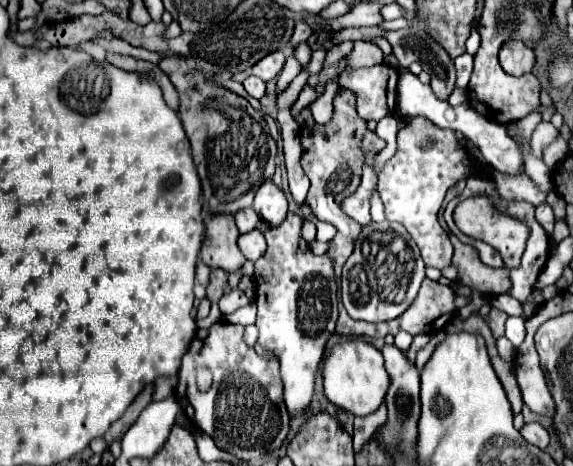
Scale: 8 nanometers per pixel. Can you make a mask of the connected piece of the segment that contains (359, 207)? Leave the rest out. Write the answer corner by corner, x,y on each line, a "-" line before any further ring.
364,164
364,174
358,190
352,196
344,198
344,202
340,204
344,214
348,214
360,226
366,226
370,222
370,190
374,188
374,182
376,182
376,176
372,166

